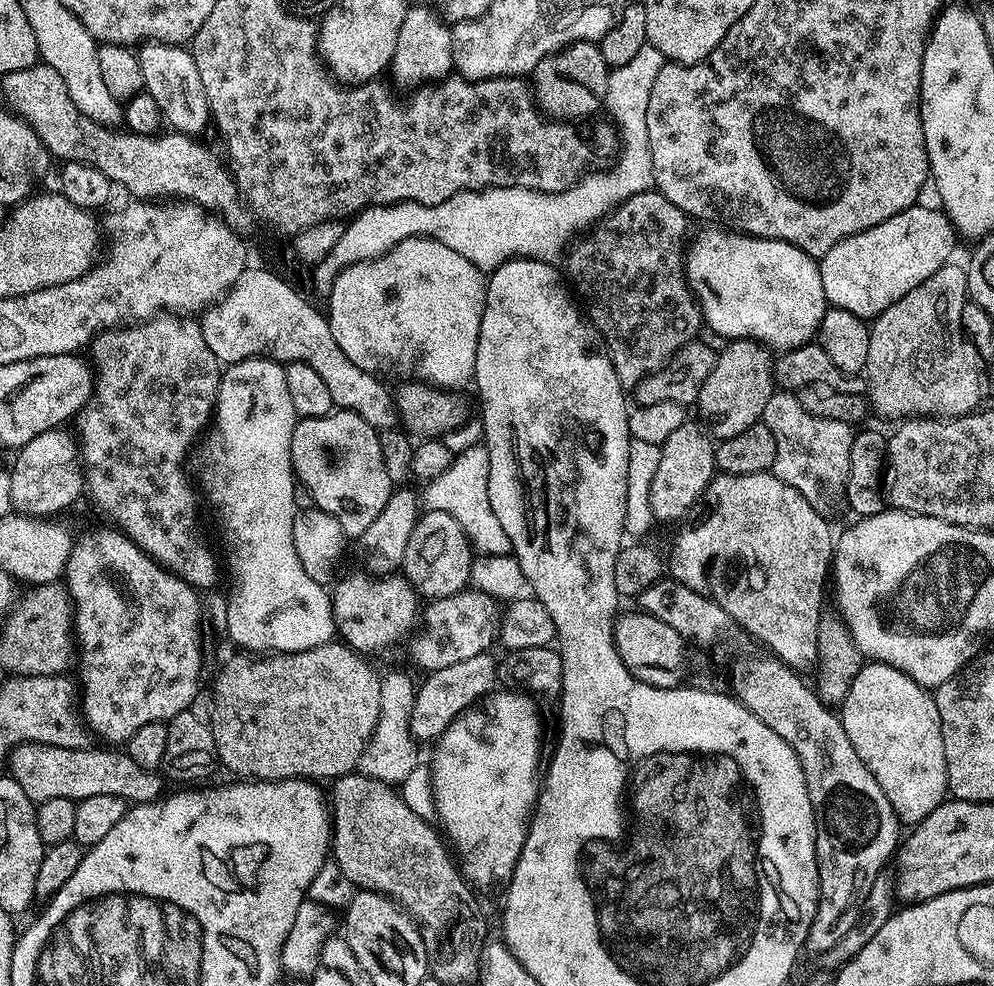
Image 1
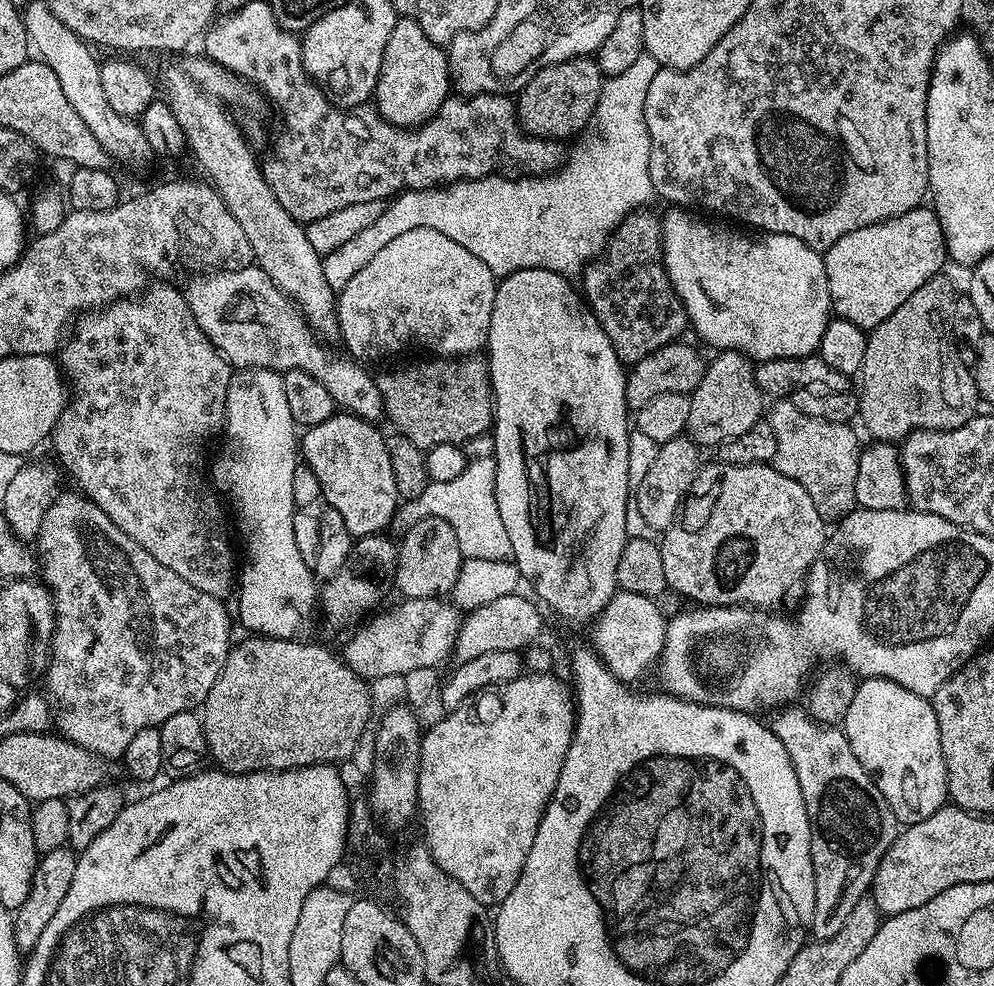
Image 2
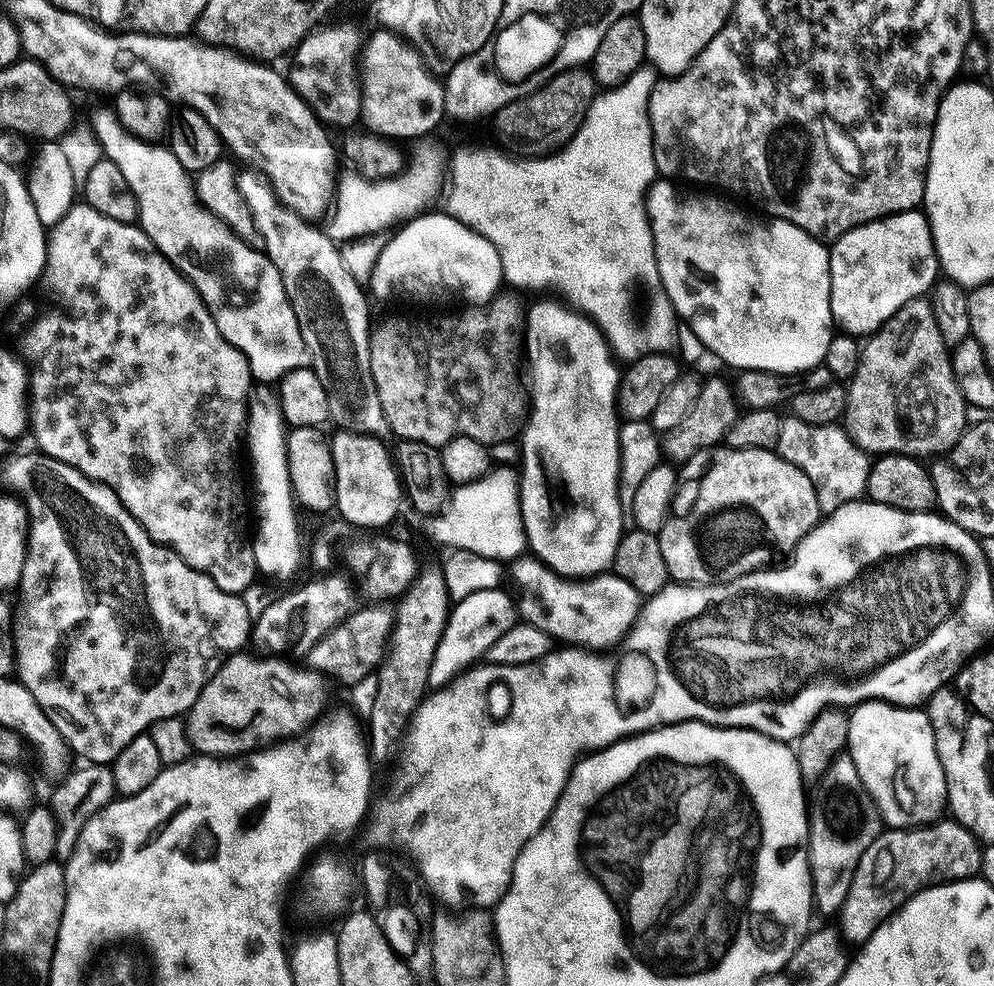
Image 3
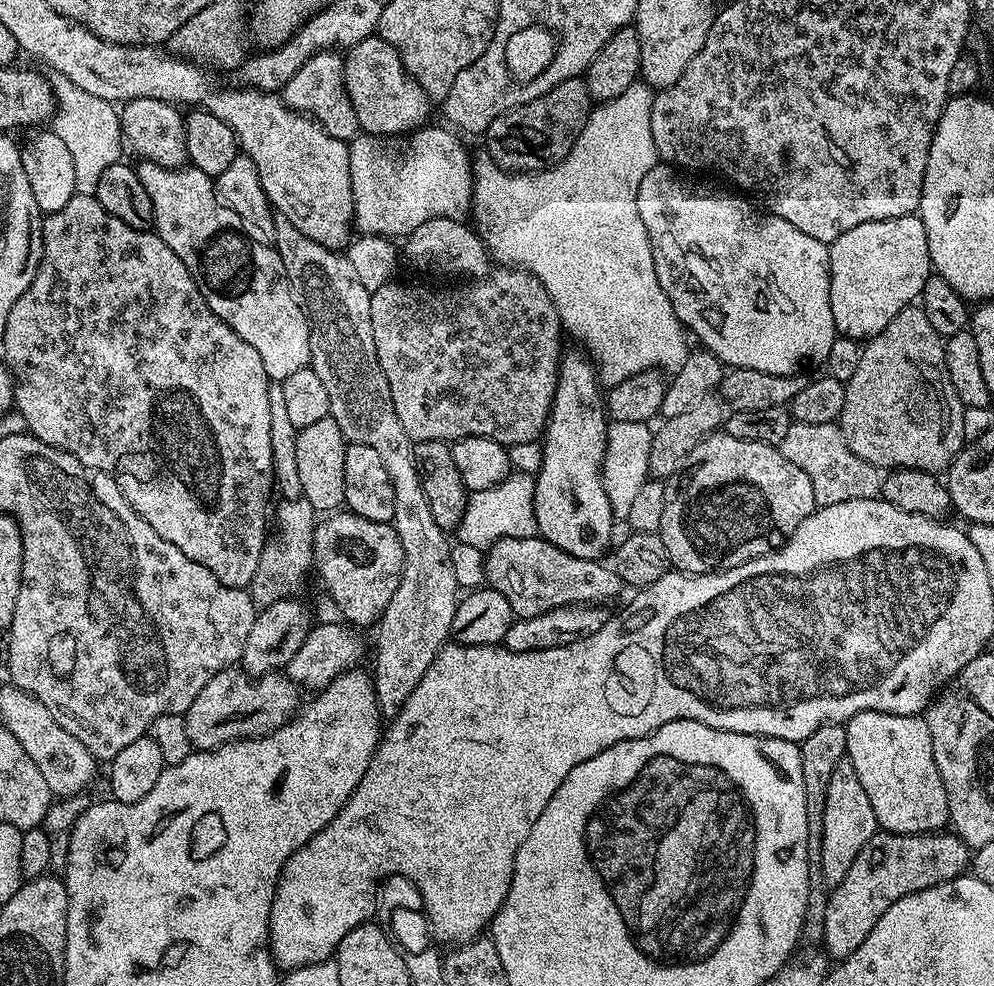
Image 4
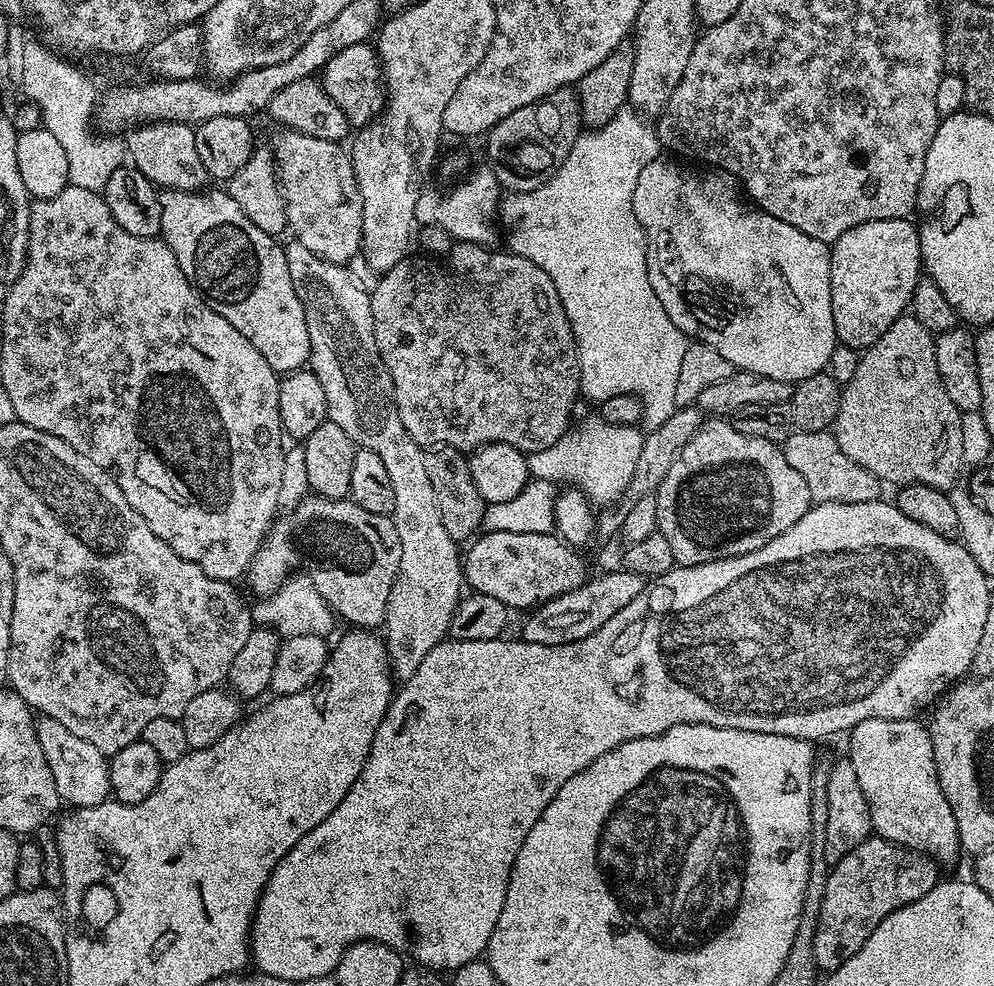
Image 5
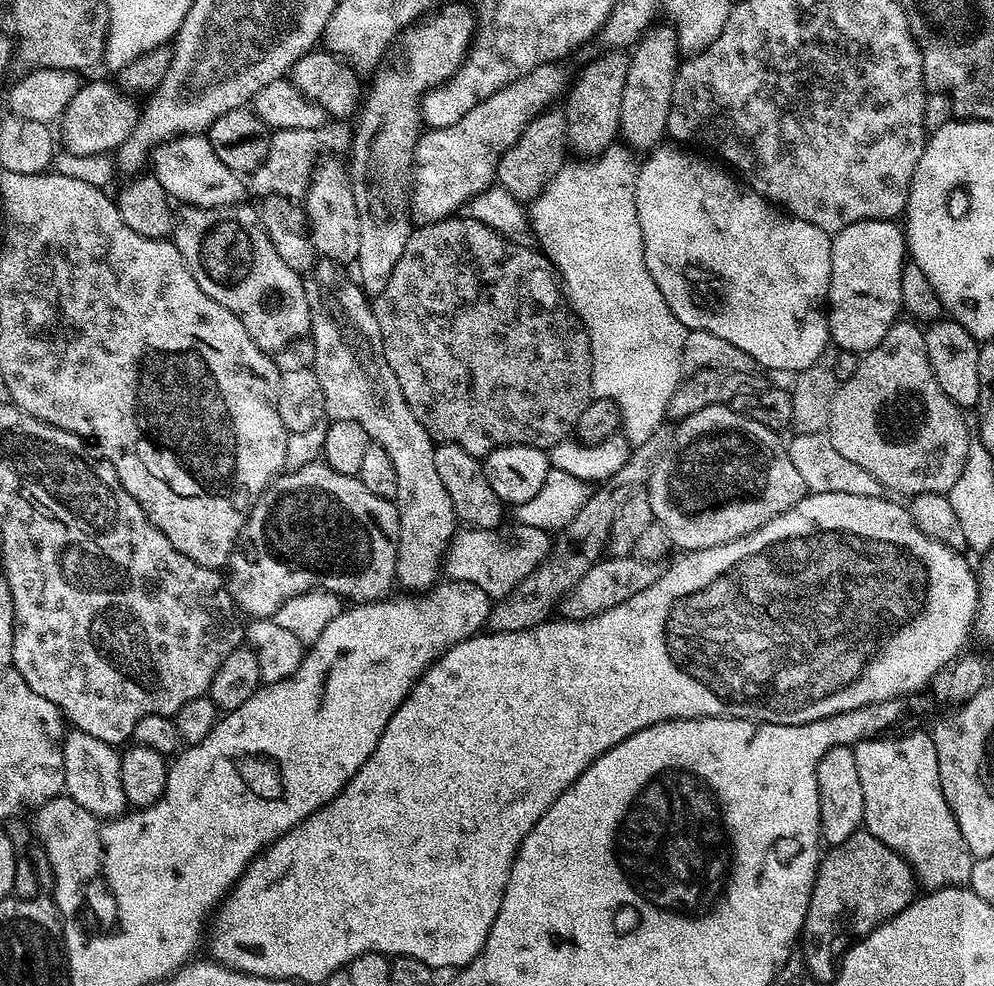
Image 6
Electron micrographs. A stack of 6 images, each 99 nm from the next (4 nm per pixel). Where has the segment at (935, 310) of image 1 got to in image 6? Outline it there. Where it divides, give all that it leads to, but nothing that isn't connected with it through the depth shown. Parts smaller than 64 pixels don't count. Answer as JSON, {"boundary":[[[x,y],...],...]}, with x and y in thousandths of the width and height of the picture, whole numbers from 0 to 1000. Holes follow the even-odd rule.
{"boundary":[[[912,328],[898,329],[883,351],[865,361],[865,370],[863,375],[859,375],[859,383],[848,386],[842,392],[839,408],[835,408],[831,441],[843,460],[855,465],[855,469],[867,473],[867,477],[874,481],[879,481],[879,485],[883,485],[894,500],[906,499],[910,505],[941,499],[954,501],[957,500],[960,489],[964,489],[968,473],[972,473],[976,430],[975,427],[974,430],[970,427],[971,419],[966,411],[953,402],[948,391],[944,391],[936,375],[934,361],[930,358],[929,336],[921,328]],[[881,422],[914,422],[918,427],[913,434],[896,442],[891,431],[881,430]]]}

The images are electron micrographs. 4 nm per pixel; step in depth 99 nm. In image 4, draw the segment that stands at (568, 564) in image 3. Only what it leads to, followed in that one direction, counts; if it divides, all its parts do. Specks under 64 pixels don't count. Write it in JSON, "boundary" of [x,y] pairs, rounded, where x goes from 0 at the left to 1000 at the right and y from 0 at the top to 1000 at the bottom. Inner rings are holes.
{"boundary":[[[568,356],[563,366],[563,381],[559,384],[559,402],[555,406],[555,419],[551,421],[551,432],[547,435],[545,443],[543,477],[537,483],[539,488],[537,521],[540,541],[577,566],[604,568],[607,560],[611,561],[617,551],[618,528],[606,482],[612,431],[601,374],[594,368],[591,360],[582,361],[579,357]]]}

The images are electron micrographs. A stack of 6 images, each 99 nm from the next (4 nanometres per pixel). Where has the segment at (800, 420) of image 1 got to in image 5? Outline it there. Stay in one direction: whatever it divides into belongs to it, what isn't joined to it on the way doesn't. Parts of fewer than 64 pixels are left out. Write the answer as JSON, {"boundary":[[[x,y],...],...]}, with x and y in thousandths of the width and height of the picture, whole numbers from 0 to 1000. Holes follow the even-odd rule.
{"boundary":[[[798,437],[787,448],[789,463],[811,489],[821,511],[866,511],[886,506],[887,488],[875,477],[863,473],[859,465],[851,465],[847,452],[843,452],[840,441],[832,438]]]}

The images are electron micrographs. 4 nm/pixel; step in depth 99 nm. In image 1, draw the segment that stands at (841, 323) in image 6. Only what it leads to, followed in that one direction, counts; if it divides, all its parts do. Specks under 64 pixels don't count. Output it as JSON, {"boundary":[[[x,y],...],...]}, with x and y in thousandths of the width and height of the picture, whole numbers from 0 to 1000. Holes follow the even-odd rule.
{"boundary":[[[919,209],[907,213],[907,217],[899,217],[899,221],[891,221],[883,229],[875,233],[867,233],[836,252],[830,260],[824,261],[827,278],[827,294],[834,309],[847,314],[855,314],[855,318],[870,323],[880,323],[888,318],[903,302],[911,302],[920,290],[928,290],[936,278],[940,278],[947,270],[959,263],[958,255],[962,252],[964,236],[958,224],[945,210],[926,211]]]}

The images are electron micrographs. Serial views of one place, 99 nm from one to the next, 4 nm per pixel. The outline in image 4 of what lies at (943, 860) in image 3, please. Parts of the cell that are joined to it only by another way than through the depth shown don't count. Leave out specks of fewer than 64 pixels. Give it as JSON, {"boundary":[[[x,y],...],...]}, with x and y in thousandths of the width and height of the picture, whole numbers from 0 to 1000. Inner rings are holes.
{"boundary":[[[882,843],[881,847],[871,854],[871,858],[859,870],[859,878],[851,882],[851,890],[836,902],[833,909],[833,918],[829,921],[829,958],[828,965],[838,975],[854,974],[871,955],[875,943],[883,939],[883,931],[899,919],[907,911],[911,911],[921,905],[927,905],[933,901],[939,901],[945,897],[951,897],[953,892],[961,892],[969,888],[976,880],[976,861],[973,856],[967,854],[966,849],[961,846],[931,846],[928,848],[908,848],[902,844]]]}

